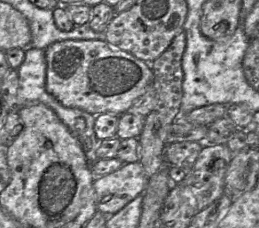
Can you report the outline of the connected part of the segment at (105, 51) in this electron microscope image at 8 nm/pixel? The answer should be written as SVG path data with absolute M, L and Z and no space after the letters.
M68 39L45 49L46 88L63 105L92 114L122 115L153 81L151 62L135 57L106 39Z

